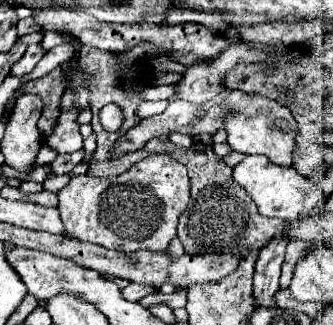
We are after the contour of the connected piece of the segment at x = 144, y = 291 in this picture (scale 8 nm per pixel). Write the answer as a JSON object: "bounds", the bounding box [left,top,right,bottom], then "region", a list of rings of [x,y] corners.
{"bounds":[123,284,153,302],"region":[[[129,284],[127,288],[123,288],[123,298],[131,300],[131,302],[139,302],[143,296],[147,296],[149,292],[153,292],[153,286],[141,286],[141,284]]]}

